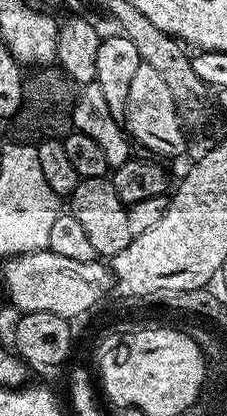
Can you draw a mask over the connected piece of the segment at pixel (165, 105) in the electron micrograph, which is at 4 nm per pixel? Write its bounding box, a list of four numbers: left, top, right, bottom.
[123,61,188,158]

